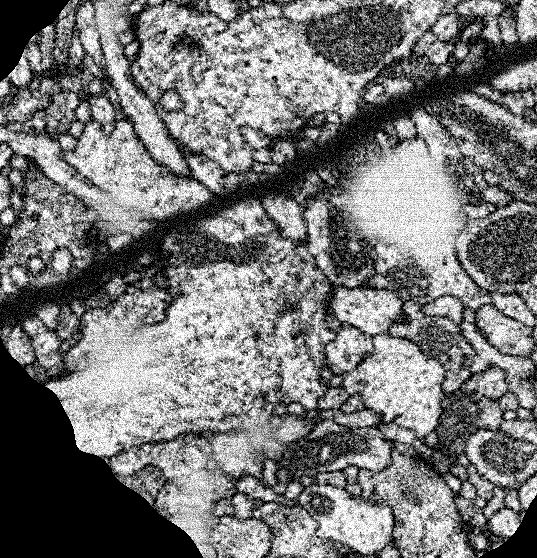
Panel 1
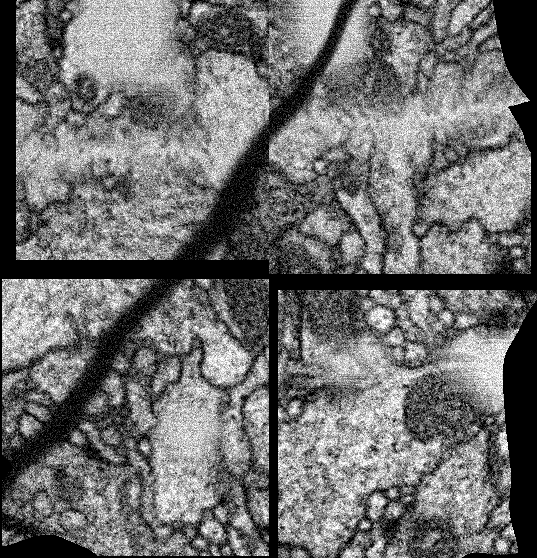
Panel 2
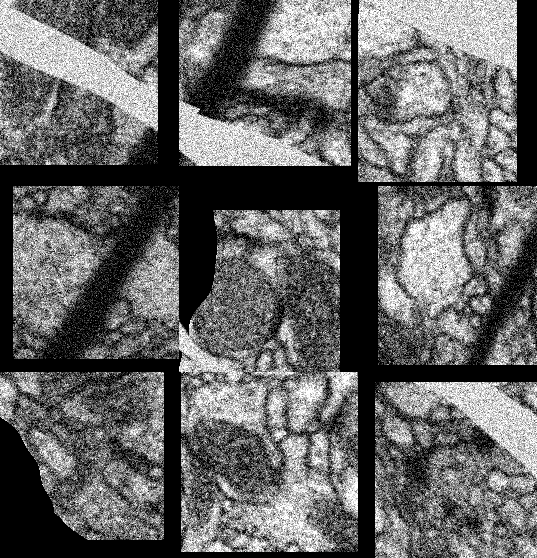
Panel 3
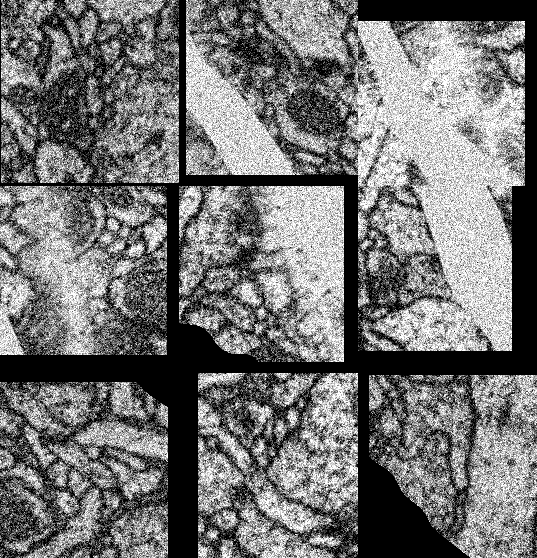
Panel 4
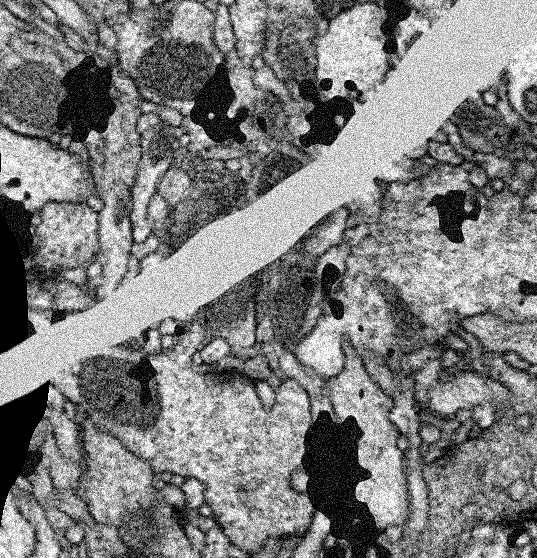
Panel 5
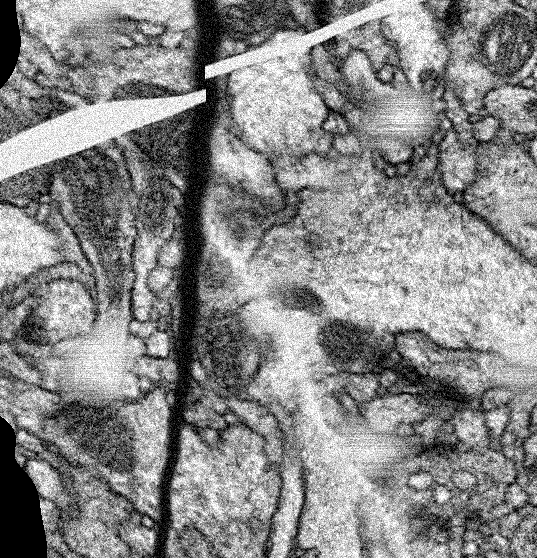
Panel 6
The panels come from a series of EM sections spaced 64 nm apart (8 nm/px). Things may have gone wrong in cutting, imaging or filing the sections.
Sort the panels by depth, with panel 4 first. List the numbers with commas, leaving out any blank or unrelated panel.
4, 3, 6, 1, 5, 2

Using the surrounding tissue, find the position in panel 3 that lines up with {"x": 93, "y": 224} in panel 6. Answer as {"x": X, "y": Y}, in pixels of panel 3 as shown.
{"x": 320, "y": 361}

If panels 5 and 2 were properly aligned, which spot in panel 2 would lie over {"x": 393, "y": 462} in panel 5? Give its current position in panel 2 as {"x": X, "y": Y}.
{"x": 157, "y": 464}

